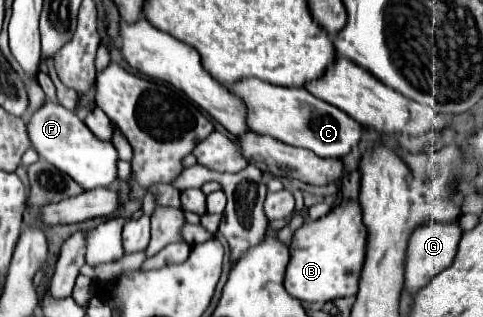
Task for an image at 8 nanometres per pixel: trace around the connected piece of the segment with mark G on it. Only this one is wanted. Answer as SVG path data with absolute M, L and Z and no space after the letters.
M429 222L413 232L413 238L409 238L409 258L405 258L405 286L403 290L409 290L409 294L417 294L423 286L427 286L441 270L445 270L457 252L459 240L461 240L461 228L455 222Z

